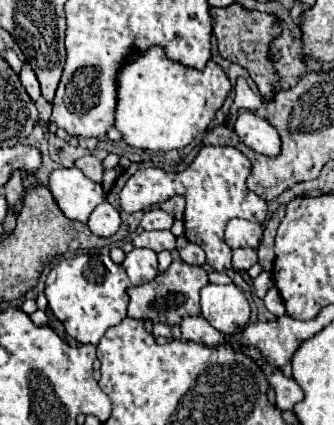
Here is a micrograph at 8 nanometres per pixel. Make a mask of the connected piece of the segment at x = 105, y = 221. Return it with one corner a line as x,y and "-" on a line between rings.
105,200
101,202
89,216
87,220
87,226
93,234
97,236
103,236
103,238
109,238
113,236
117,230
119,230
119,224
121,224
121,218
119,218
119,212

